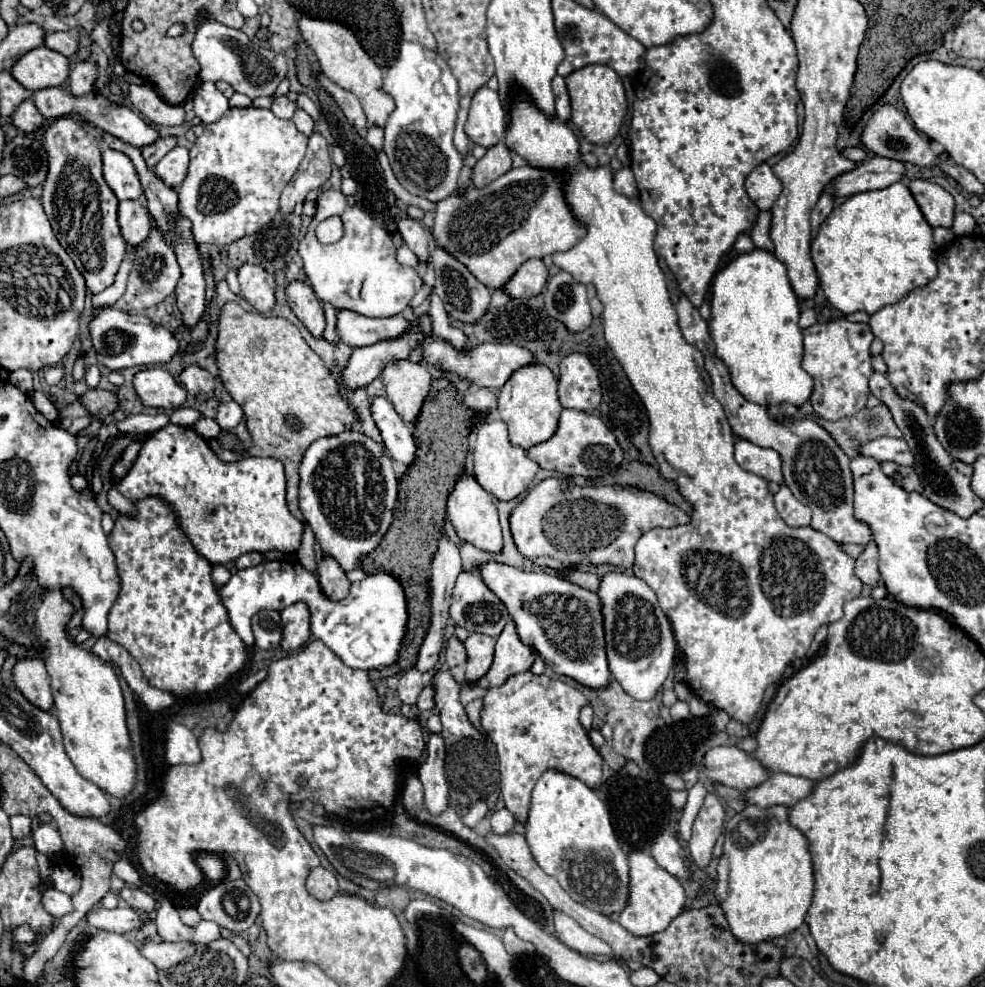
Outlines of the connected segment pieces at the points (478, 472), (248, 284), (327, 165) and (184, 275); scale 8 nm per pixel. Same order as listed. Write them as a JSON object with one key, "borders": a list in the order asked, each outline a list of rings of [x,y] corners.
{"borders":[[[[489,419],[477,429],[477,439],[473,447],[475,459],[475,479],[477,483],[499,501],[511,501],[527,491],[535,473],[539,471],[539,463],[527,457],[527,451],[521,447],[513,447],[507,439],[507,425],[501,419]]],[[[245,263],[239,267],[241,295],[259,311],[269,313],[275,307],[275,279],[261,265]]],[[[313,131],[309,137],[309,147],[307,153],[289,181],[289,185],[283,189],[281,199],[279,199],[279,211],[281,213],[291,213],[297,203],[305,201],[305,195],[313,189],[319,189],[331,175],[331,157],[327,149],[327,139],[319,133]]],[[[103,133],[103,141],[107,143],[107,147],[125,153],[125,155],[133,161],[133,165],[137,167],[137,173],[139,173],[139,179],[141,179],[141,183],[143,183],[145,197],[147,197],[147,211],[149,211],[149,215],[151,215],[153,221],[155,221],[155,229],[163,235],[163,241],[165,241],[169,247],[173,247],[173,251],[175,251],[175,255],[177,255],[177,261],[179,261],[179,267],[181,267],[181,279],[179,279],[177,289],[175,289],[177,305],[179,305],[179,309],[181,309],[181,313],[183,313],[185,325],[193,327],[193,325],[201,319],[201,315],[203,315],[203,311],[205,311],[205,301],[207,301],[207,299],[205,299],[203,257],[201,257],[201,253],[199,253],[197,241],[195,241],[193,235],[191,235],[191,221],[185,219],[185,217],[179,213],[179,195],[177,195],[177,189],[165,185],[165,183],[147,167],[145,159],[143,159],[143,155],[141,155],[141,149],[137,149],[137,147],[133,147],[133,145],[129,145],[129,143],[125,143],[125,141],[113,137],[113,135],[109,135],[109,133]]]]}

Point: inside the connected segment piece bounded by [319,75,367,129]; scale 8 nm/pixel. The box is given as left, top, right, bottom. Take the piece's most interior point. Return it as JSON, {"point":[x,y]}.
{"point":[349,104]}

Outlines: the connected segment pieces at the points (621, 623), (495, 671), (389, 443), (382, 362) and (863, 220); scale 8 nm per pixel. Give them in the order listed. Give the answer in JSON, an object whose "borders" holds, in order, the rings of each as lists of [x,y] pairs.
{"borders":[[[[613,571],[601,577],[597,595],[603,599],[605,647],[613,679],[635,699],[649,701],[665,683],[675,659],[675,637],[669,619],[663,615],[653,589],[631,573]]],[[[511,621],[511,623],[507,623],[507,627],[503,629],[503,633],[497,639],[493,665],[489,667],[485,677],[481,677],[475,683],[475,687],[483,687],[483,689],[499,687],[499,683],[503,683],[503,679],[507,679],[507,675],[529,671],[533,661],[535,661],[535,653],[525,643],[521,643],[521,639],[515,631],[515,623]]],[[[375,397],[371,411],[391,459],[401,461],[405,467],[409,467],[417,457],[417,447],[411,429],[405,427],[403,419],[397,415],[391,401],[385,397]]],[[[419,315],[413,319],[407,333],[391,341],[379,341],[367,347],[357,347],[343,371],[341,383],[345,389],[367,387],[389,363],[409,359],[409,353],[421,347],[427,333],[431,333],[431,315]]],[[[901,181],[891,183],[885,189],[851,195],[839,207],[835,207],[821,223],[819,233],[811,243],[811,257],[825,297],[845,315],[855,311],[873,315],[881,307],[901,301],[911,289],[921,287],[937,275],[937,245],[933,241],[933,229],[923,217],[909,187]]]]}

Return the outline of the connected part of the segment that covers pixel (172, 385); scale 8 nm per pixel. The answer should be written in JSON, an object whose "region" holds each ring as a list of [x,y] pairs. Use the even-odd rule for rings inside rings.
{"region":[[[163,367],[143,369],[133,377],[133,387],[145,407],[177,409],[185,403],[187,391]]]}

